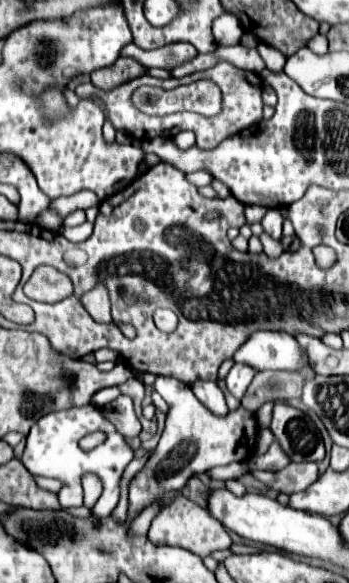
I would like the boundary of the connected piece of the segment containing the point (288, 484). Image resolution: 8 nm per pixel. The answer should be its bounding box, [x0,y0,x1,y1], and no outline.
[251,461,319,495]

